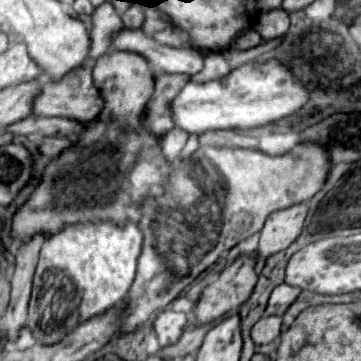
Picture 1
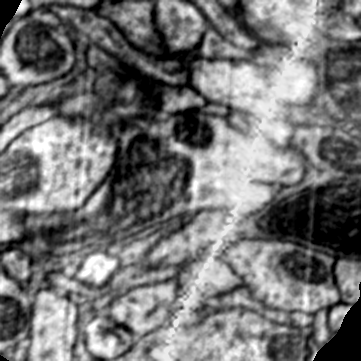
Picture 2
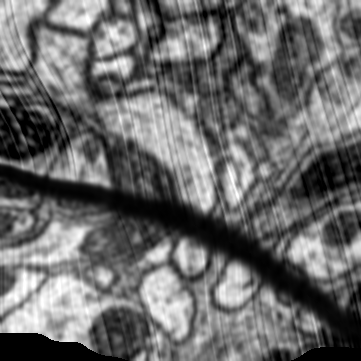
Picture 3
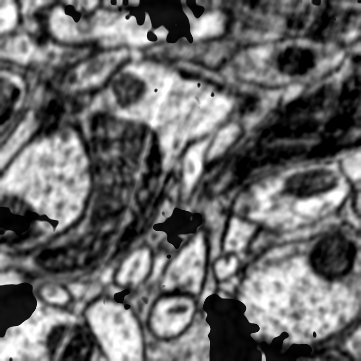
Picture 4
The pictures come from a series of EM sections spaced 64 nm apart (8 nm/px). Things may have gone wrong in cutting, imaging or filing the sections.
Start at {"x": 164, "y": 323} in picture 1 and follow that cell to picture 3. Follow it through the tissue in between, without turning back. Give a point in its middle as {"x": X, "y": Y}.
{"x": 191, "y": 253}

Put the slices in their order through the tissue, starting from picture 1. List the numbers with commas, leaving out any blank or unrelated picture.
1, 2, 4, 3

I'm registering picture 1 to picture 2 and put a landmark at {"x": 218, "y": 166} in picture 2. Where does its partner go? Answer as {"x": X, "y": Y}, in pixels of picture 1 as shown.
{"x": 236, "y": 191}

